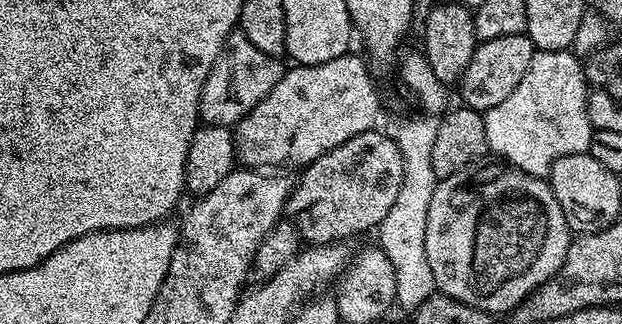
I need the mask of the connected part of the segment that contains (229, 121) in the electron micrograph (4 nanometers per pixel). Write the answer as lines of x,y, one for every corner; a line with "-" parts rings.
236,31
227,36
227,41
223,45
223,50
219,53
219,58
213,63
205,83
201,87
201,99
199,100
199,119
203,125
226,125
234,127
239,124
239,120
283,77
285,72
284,62
277,57
265,55
265,51
259,51
245,39
242,31

